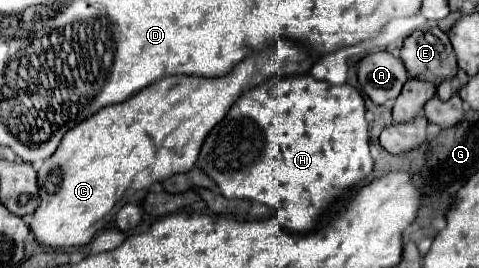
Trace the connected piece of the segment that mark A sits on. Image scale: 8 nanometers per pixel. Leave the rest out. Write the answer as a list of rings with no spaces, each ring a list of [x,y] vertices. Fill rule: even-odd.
[[[372,52],[358,64],[358,82],[374,104],[394,100],[408,80],[402,60],[390,52]]]

